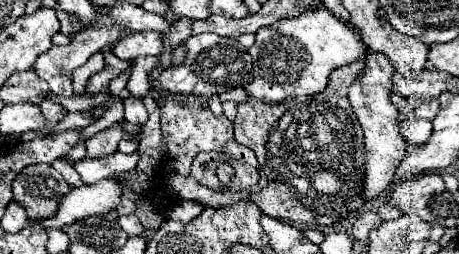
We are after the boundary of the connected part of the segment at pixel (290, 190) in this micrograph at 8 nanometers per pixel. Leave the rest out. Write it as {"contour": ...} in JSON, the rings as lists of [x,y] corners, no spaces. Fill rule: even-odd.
{"contour":[[[363,58],[335,68],[329,76],[329,84],[321,94],[313,98],[299,98],[299,102],[287,100],[281,104],[265,104],[257,98],[249,98],[245,104],[239,104],[235,126],[235,140],[257,154],[261,172],[267,176],[267,186],[259,192],[253,192],[249,198],[263,210],[263,214],[291,224],[309,224],[309,226],[329,226],[337,220],[347,218],[351,212],[359,210],[365,204],[363,198],[363,134],[357,122],[357,116],[351,110],[347,100],[347,88],[361,74]]]}

